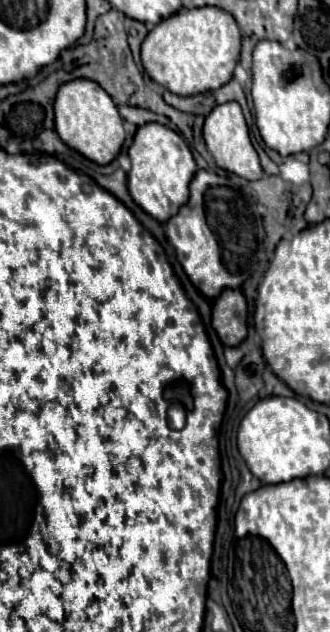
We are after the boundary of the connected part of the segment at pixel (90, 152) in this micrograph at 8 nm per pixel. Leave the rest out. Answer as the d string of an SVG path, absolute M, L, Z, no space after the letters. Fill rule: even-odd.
M75 79L61 85L55 99L55 131L67 147L97 165L111 163L125 141L123 119L115 103L105 93L105 89L91 79Z

